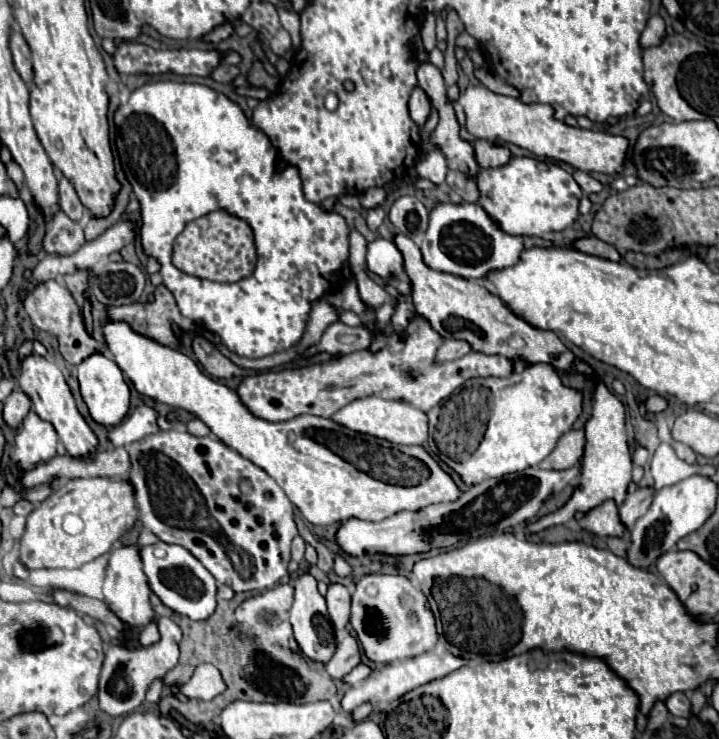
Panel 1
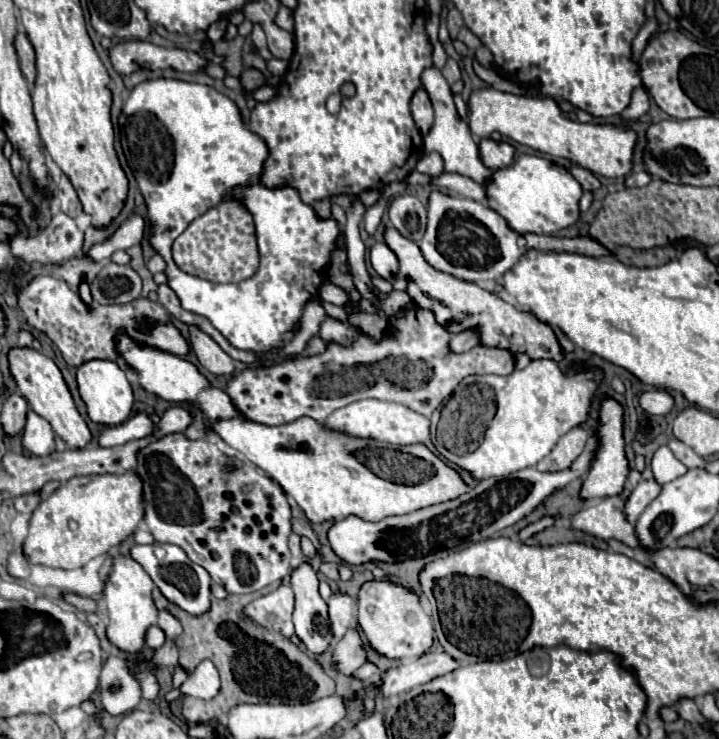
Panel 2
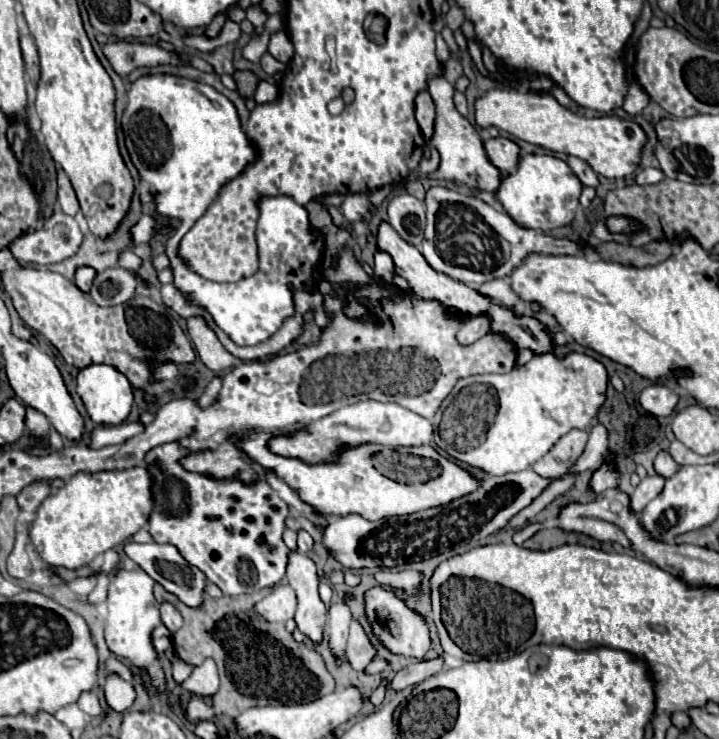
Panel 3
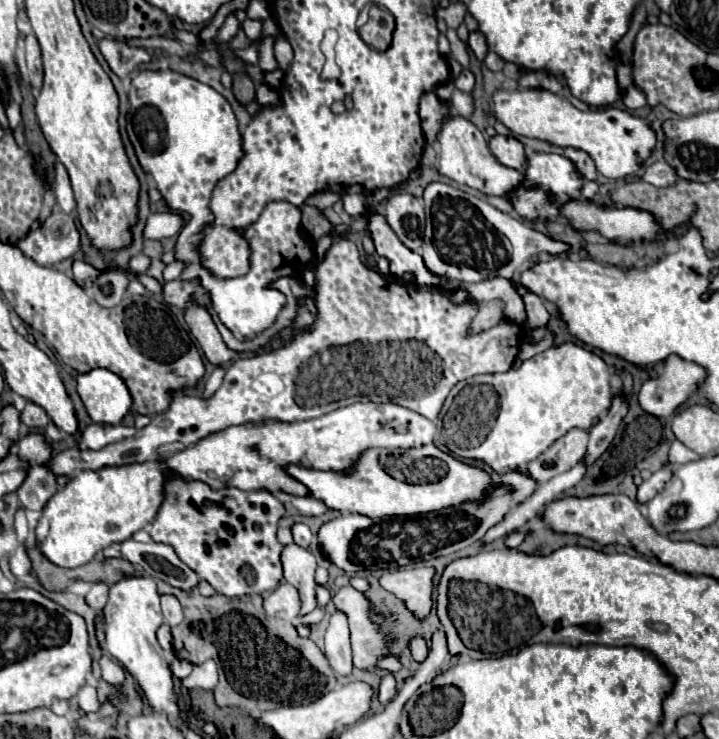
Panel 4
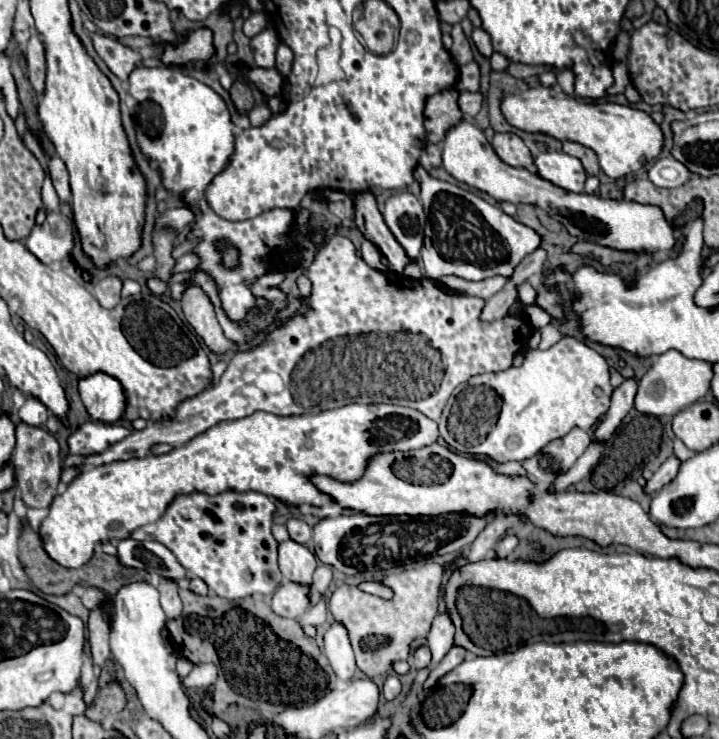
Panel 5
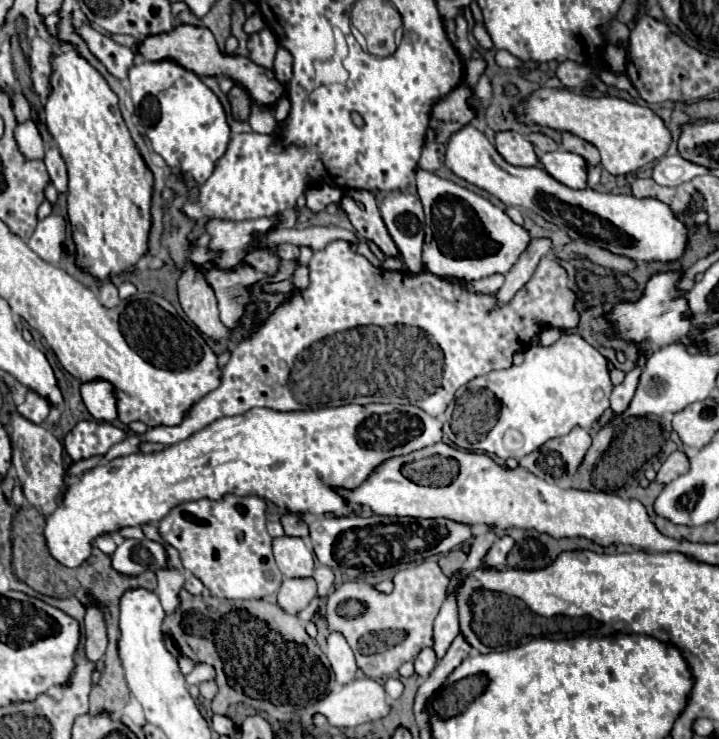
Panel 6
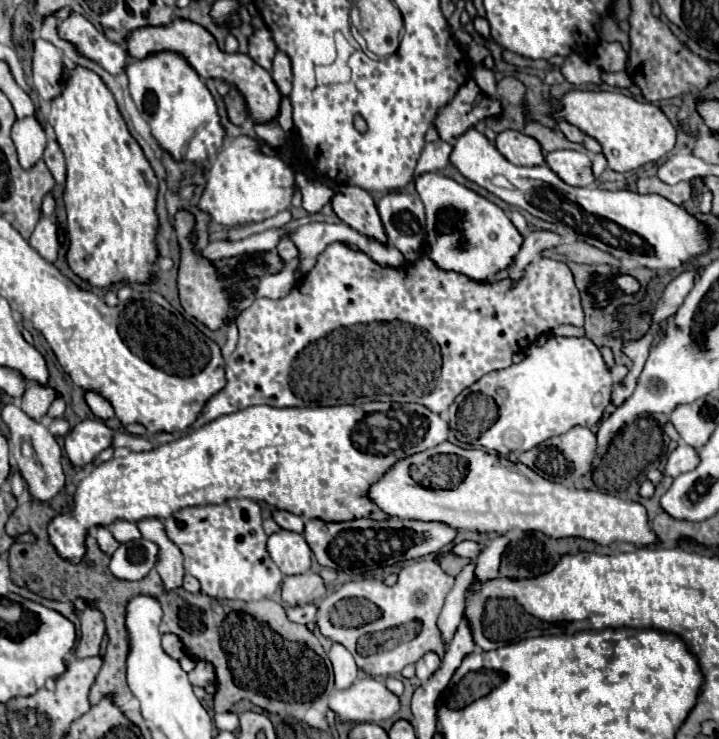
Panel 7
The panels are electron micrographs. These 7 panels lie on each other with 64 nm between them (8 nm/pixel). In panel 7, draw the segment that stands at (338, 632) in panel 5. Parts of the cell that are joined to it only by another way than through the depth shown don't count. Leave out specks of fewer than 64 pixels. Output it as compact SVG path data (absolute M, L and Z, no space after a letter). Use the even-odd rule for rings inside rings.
M332 644L332 650L328 656L330 656L332 666L334 666L336 688L338 690L350 688L356 682L356 674L358 674L358 666L356 666L352 654L342 644Z

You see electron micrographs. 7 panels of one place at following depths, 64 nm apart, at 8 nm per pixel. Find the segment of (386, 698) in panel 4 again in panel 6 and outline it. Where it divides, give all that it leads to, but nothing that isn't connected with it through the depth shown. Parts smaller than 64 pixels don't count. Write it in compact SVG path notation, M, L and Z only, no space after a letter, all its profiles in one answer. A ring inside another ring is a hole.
M392 676L392 678L388 678L388 680L386 680L384 690L386 690L386 694L388 694L392 700L396 700L396 698L400 698L400 694L402 694L404 686L402 686L402 682L400 682L396 676Z

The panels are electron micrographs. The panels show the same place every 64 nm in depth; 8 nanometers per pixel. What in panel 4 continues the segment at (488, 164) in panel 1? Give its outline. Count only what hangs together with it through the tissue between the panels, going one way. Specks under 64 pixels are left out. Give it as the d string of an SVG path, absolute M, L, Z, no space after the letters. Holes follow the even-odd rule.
M494 136L490 138L490 150L498 158L500 164L514 168L514 170L524 170L526 154L524 154L524 146L520 140L512 136Z

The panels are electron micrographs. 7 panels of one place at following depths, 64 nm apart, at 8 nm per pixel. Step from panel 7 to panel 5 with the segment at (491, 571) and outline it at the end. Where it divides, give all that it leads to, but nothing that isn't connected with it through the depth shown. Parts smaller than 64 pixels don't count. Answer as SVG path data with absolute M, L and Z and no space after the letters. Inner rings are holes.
M504 536L500 542L498 542L498 548L494 550L494 556L496 558L508 558L512 554L512 550L516 548L518 540L514 536Z

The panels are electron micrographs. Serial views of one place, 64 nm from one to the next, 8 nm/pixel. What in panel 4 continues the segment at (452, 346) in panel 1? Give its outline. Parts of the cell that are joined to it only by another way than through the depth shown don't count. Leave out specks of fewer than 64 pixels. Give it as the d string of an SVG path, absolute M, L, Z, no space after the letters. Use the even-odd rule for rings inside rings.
M490 300L484 302L476 314L476 318L472 320L472 332L482 332L492 328L494 324L498 324L504 318L504 304L500 300Z

